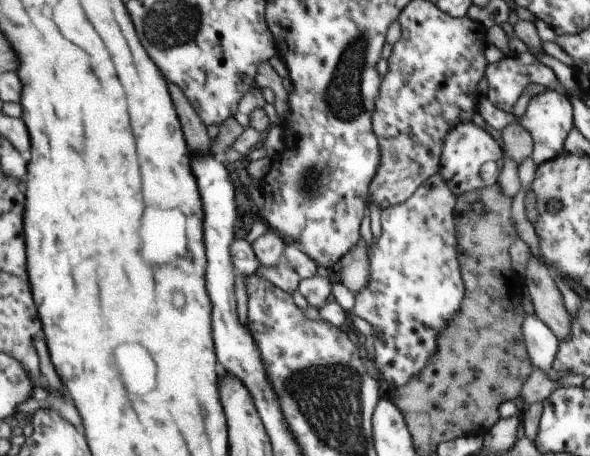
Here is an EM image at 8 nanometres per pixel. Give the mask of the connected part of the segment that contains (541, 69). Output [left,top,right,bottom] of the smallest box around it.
[487,52,567,114]

